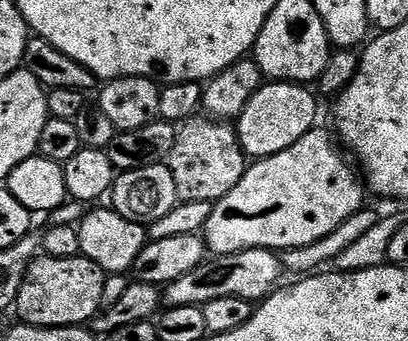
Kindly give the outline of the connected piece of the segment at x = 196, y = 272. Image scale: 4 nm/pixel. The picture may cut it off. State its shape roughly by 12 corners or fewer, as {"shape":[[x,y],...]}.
{"shape":[[264,247],[219,255],[165,284],[166,307],[220,297],[257,305],[281,258]]}

